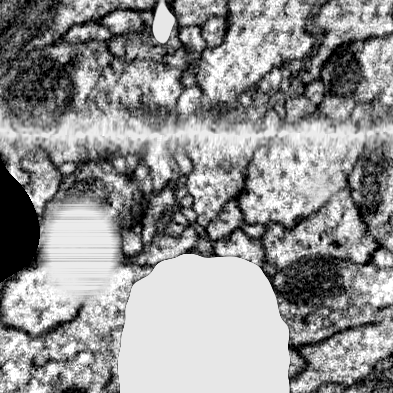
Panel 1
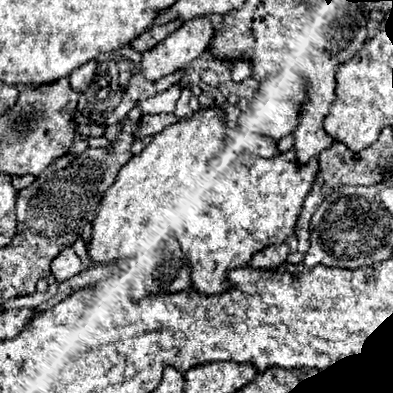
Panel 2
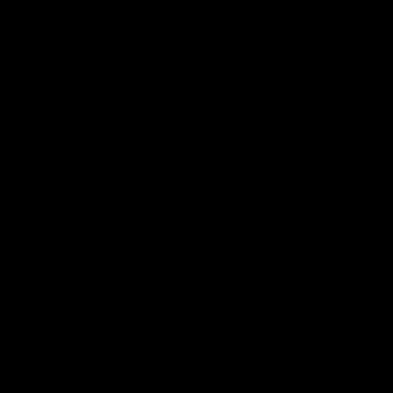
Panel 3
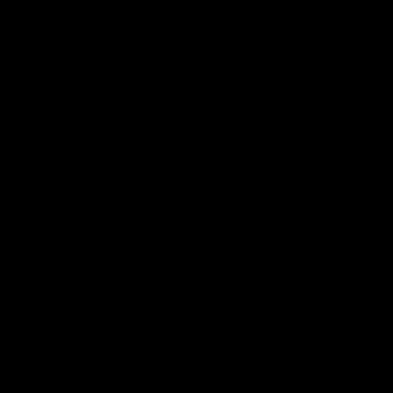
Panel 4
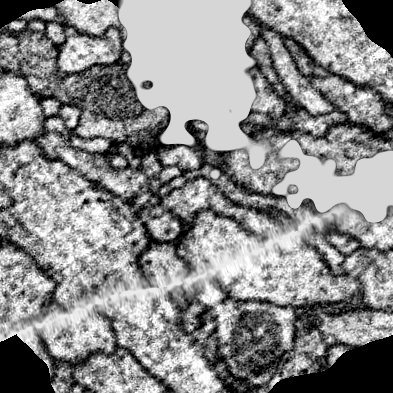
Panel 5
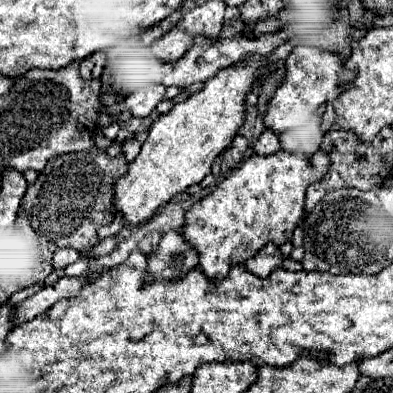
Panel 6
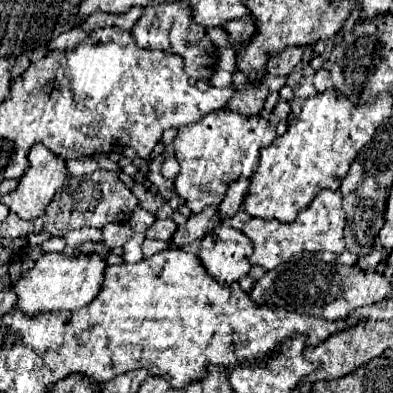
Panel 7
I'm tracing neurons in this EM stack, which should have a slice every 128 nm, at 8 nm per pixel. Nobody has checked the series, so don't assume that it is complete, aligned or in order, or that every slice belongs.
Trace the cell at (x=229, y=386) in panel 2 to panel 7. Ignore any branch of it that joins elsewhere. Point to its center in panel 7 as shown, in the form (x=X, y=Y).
(x=272, y=383)

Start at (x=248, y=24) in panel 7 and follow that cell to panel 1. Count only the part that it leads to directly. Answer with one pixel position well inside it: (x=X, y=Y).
(x=213, y=31)

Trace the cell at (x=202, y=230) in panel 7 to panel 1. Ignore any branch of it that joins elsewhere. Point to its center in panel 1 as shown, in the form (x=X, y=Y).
(x=164, y=249)

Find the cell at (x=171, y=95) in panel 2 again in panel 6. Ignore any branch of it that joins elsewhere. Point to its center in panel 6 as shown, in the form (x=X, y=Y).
(x=142, y=103)

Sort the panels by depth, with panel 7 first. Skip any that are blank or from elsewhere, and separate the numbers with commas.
7, 1, 5, 6, 2

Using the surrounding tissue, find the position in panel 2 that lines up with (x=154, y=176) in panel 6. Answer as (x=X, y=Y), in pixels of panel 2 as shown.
(x=151, y=181)

